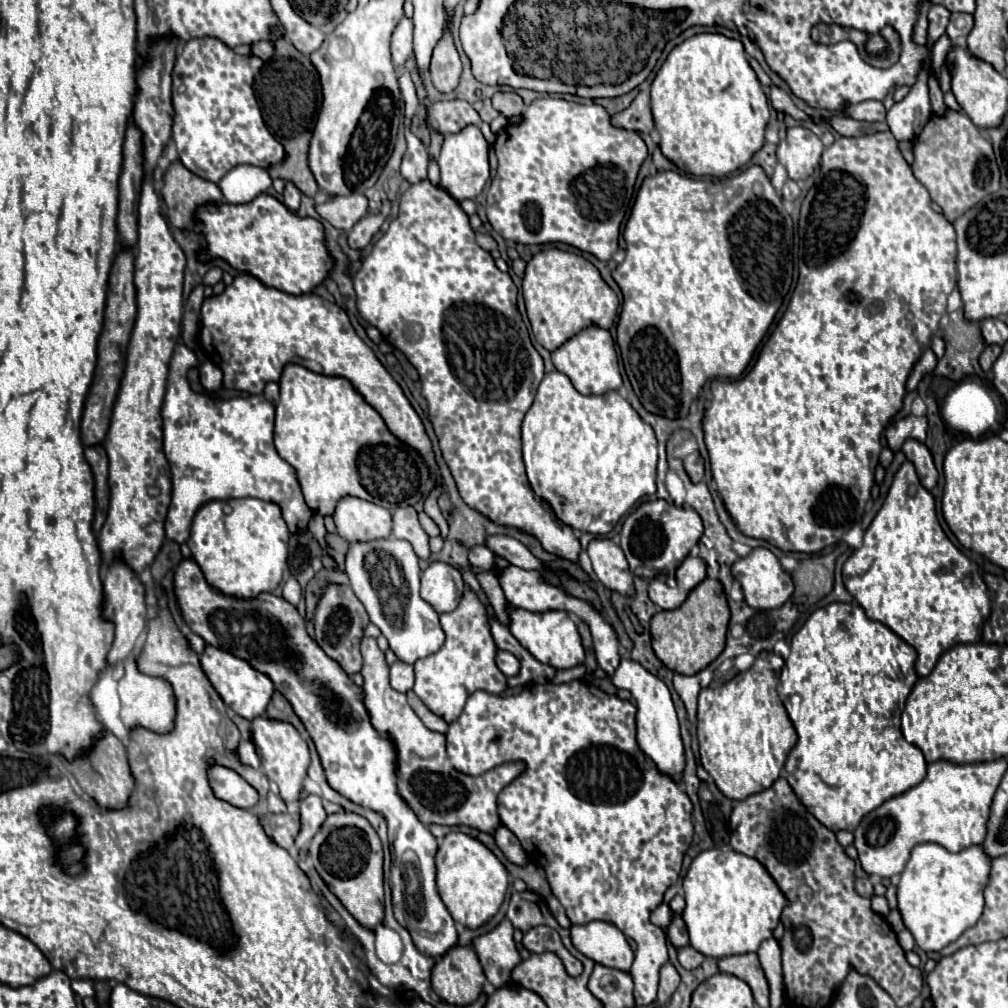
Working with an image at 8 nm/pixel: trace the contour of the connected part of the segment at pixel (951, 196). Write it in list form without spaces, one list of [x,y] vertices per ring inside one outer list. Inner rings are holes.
[[[948,110],[944,116],[932,116],[922,134],[914,140],[912,170],[916,180],[928,188],[932,200],[942,208],[942,216],[950,224],[984,196],[1000,188],[1000,172],[992,144],[966,114],[954,110]]]

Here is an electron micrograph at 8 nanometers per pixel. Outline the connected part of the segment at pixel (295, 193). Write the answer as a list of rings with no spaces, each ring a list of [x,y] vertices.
[[[286,184],[286,190],[284,190],[284,204],[286,204],[286,208],[290,210],[290,212],[298,212],[298,208],[300,208],[300,190],[294,186],[294,184]]]

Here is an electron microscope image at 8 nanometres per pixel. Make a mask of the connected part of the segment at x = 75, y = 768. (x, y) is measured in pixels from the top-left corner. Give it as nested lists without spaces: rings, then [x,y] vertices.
[[[104,732],[104,738],[98,740],[98,744],[94,746],[94,750],[92,750],[90,754],[86,754],[86,756],[82,756],[82,758],[76,758],[74,762],[66,762],[66,760],[62,760],[62,762],[64,762],[66,768],[72,772],[72,776],[74,776],[76,782],[78,782],[78,786],[80,786],[102,810],[122,810],[122,808],[128,806],[136,780],[134,780],[132,770],[130,770],[130,764],[128,764],[126,748],[124,748],[124,744],[122,744],[114,734]]]

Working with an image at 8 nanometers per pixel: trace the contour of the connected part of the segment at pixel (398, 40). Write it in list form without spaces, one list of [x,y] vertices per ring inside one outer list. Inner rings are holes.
[[[402,18],[392,34],[392,60],[396,66],[404,66],[406,58],[412,54],[412,20]]]

